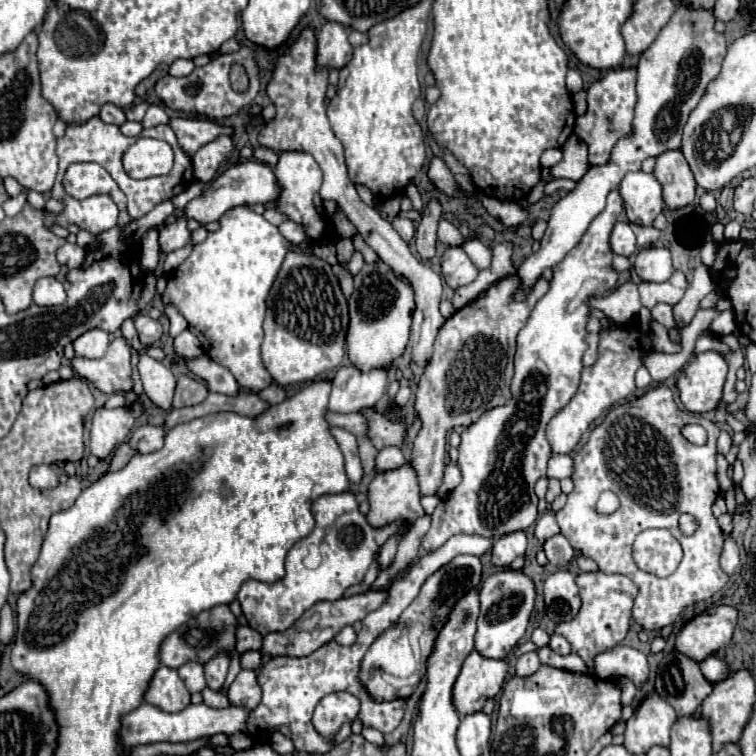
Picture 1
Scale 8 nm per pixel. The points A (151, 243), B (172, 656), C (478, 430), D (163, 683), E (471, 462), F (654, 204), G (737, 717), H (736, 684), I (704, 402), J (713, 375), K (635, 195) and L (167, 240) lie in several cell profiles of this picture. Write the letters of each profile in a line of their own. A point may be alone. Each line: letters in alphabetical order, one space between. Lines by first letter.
A
B
C E
D
F K
G H
I J
L

